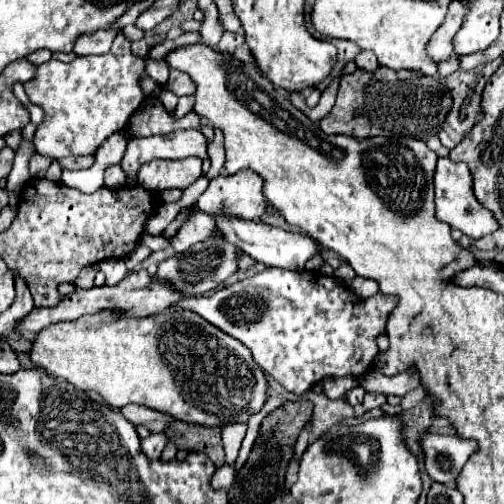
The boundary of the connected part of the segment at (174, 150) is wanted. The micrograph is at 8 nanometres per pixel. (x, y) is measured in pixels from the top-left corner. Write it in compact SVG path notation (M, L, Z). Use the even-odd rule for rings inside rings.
M195 129L175 131L167 135L151 135L151 137L131 137L121 159L121 169L127 175L125 187L137 187L137 173L143 163L151 159L185 159L185 157L201 157L205 159L209 147L209 139Z

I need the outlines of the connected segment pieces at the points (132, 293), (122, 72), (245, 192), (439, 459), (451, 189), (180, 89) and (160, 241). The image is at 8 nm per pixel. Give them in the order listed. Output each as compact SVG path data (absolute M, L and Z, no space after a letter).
M145 269L129 273L121 283L117 285L103 285L103 287L91 287L87 291L73 291L71 295L65 295L55 307L43 307L43 309L33 309L27 317L21 319L21 323L17 323L17 333L39 333L41 329L61 323L61 321L77 321L77 317L83 315L93 315L93 313L101 313L105 309L109 311L117 311L123 317L151 317L153 313L163 313L165 309L169 309L169 305L173 305L175 301L179 301L181 295L177 291L173 291L169 285L153 281L149 277L149 273Z
M119 33L109 53L77 57L71 63L61 63L51 59L37 67L35 77L25 83L25 93L33 105L45 111L45 117L33 137L39 155L51 159L69 157L69 155L95 155L95 151L101 147L105 139L109 139L119 131L127 131L131 115L139 111L141 105L149 99L141 87L141 77L145 75L145 61L141 57L135 57L129 45L131 41L123 33Z
M237 171L235 175L219 175L209 181L209 187L205 193L197 199L197 209L205 213L233 213L245 219L259 219L265 213L265 197L263 197L263 179L253 171Z
M425 435L425 469L429 477L443 485L453 485L465 465L465 461L477 453L477 441L449 437L449 435Z
M447 157L439 159L433 185L435 185L435 217L439 221L463 231L465 235L469 235L473 239L481 239L483 235L489 235L499 229L495 217L487 209L481 209L479 201L475 199L473 189L471 189L473 177L465 163L453 163Z
M171 69L171 77L167 81L167 87L177 95L193 95L193 81L189 81L189 75Z
M143 231L141 237L139 237L139 245L149 247L151 251L159 251L159 249L165 249L169 243L167 243L167 239L163 235L151 235L151 233Z

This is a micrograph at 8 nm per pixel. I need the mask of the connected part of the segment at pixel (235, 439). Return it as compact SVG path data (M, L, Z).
M247 423L243 425L229 425L223 429L223 447L225 447L225 463L233 465L237 461L241 441L245 439L247 433Z

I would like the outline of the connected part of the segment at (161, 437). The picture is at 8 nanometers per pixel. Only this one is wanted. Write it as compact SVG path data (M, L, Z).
M151 433L147 439L141 441L141 449L145 453L145 457L149 457L149 461L159 461L163 447L167 445L167 437L165 433Z

